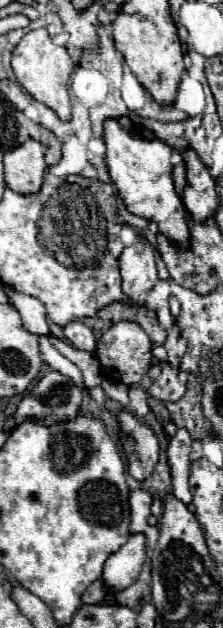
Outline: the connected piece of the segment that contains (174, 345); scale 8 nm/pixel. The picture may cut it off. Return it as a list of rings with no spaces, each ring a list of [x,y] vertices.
[[[178,323],[172,325],[170,333],[168,333],[168,339],[164,343],[164,349],[168,351],[168,365],[178,369],[180,367],[180,361],[186,353],[186,339],[182,337],[182,327]]]

